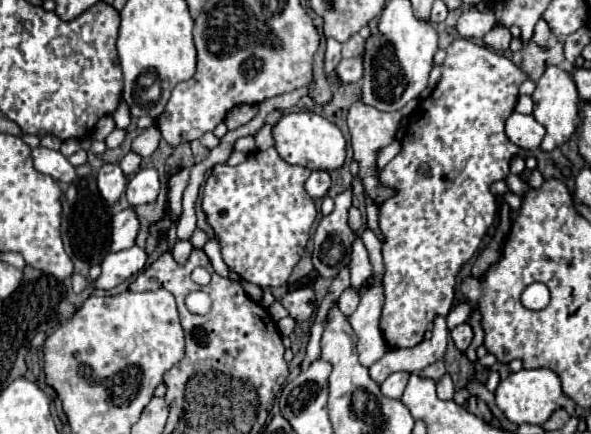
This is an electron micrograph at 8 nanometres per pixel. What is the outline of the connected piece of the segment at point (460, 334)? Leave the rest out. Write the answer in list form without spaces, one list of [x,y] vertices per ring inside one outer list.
[[[465,322],[465,324],[459,324],[457,328],[453,328],[451,330],[451,338],[455,340],[455,346],[461,350],[461,352],[465,352],[467,348],[469,348],[469,342],[473,340],[473,330],[471,330],[471,326]]]

